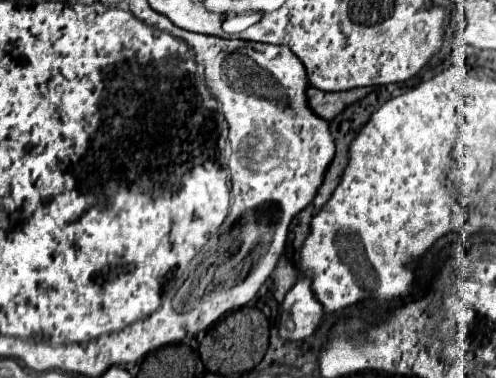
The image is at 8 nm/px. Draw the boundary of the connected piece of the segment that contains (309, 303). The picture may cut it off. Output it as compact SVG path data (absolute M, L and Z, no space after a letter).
M308 279L296 281L296 285L286 293L282 309L294 323L292 331L280 331L288 341L302 341L310 337L322 319L322 305L314 299Z

